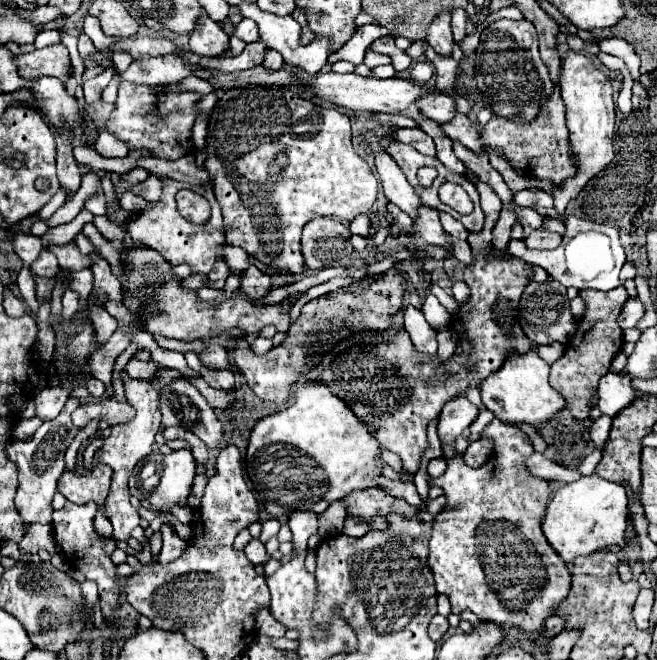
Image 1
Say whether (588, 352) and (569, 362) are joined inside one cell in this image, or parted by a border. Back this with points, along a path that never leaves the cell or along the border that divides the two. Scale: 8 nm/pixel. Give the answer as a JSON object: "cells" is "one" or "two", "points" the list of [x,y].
{"cells":"one","points":[[578,353]]}

